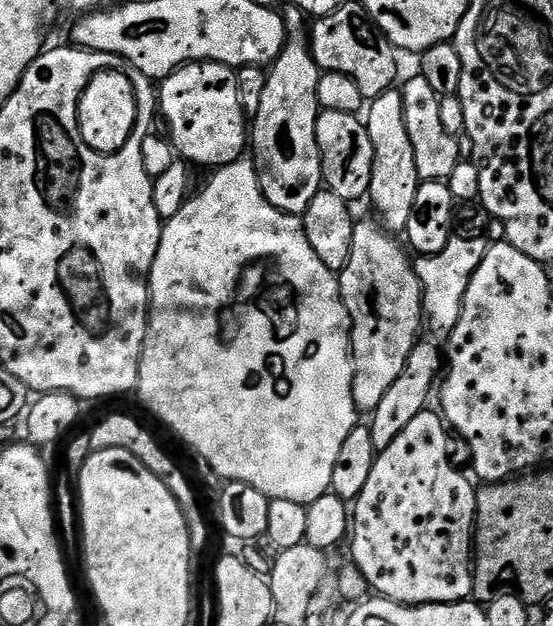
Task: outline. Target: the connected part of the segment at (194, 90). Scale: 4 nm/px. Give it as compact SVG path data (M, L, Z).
M199 62L177 68L161 81L160 116L170 127L168 136L177 155L191 165L233 164L247 151L248 117L240 106L235 69L227 64Z

